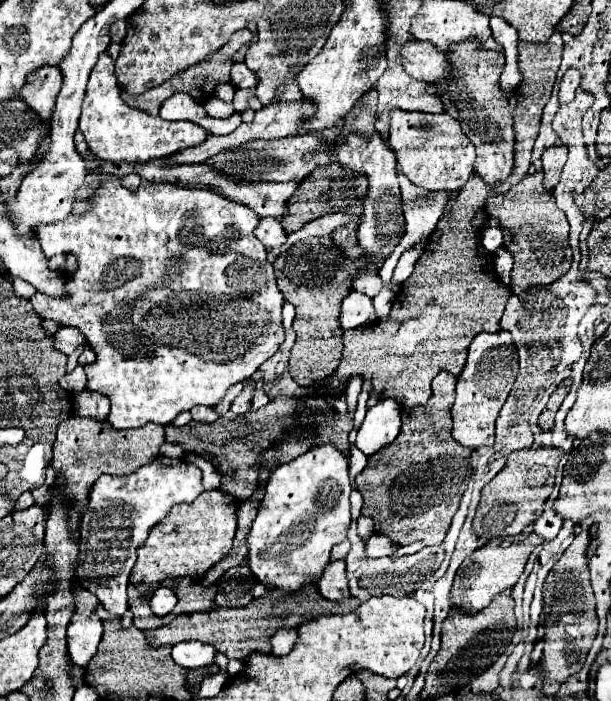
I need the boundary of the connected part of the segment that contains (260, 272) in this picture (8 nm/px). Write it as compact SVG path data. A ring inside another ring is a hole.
M104 181L96 193L94 193L94 205L84 215L68 215L62 221L48 223L44 227L36 227L36 235L42 243L42 249L68 249L76 253L78 257L78 271L66 275L66 289L68 295L62 299L54 299L42 293L36 293L32 297L32 305L36 313L42 319L54 319L62 325L72 325L82 331L86 341L96 353L96 363L86 365L86 389L98 391L110 399L112 411L110 411L110 425L114 429L132 429L144 423L170 423L174 421L182 411L190 411L196 405L216 405L228 391L230 385L238 381L250 379L250 375L268 359L272 357L276 347L276 319L280 319L284 297L278 289L274 267L266 257L266 247L256 239L254 229L258 225L260 217L234 201L228 201L226 197L204 191L204 189L178 189L176 185L158 185L142 181L136 191L130 191L122 187L120 181Z

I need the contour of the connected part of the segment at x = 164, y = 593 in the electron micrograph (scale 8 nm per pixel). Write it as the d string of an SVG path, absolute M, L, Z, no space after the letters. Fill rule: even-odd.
M160 587L154 592L149 603L155 615L164 616L166 613L172 612L177 603L177 598L171 589Z

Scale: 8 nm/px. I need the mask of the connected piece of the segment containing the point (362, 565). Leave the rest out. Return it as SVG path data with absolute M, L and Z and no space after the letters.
M352 525L348 531L348 541L352 543L350 553L346 555L346 571L348 571L348 583L350 583L350 593L352 597L360 599L362 603L374 595L412 595L424 581L428 581L444 561L444 549L442 547L424 547L420 553L414 555L404 555L398 559L378 559L378 561L366 561L364 555L364 541L358 537L356 527Z

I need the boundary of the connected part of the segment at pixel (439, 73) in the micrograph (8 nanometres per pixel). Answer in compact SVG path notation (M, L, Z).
M408 41L400 47L400 55L404 71L410 77L426 83L440 81L440 77L444 77L444 73L450 69L444 53L432 47L428 41Z

